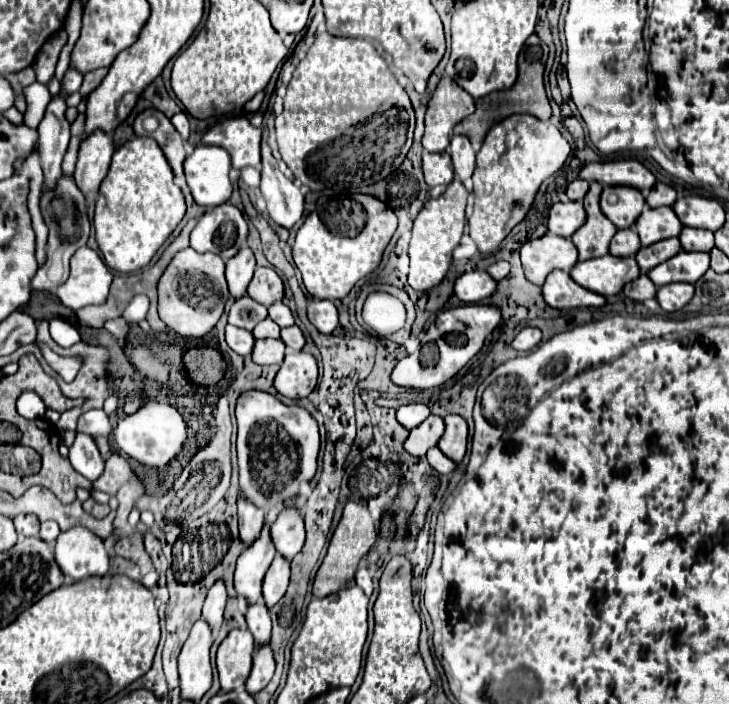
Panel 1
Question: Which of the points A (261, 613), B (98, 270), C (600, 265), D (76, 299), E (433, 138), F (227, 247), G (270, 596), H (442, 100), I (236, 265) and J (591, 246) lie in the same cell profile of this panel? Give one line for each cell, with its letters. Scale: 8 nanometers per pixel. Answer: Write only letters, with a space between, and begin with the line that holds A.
A
B D
C
E H
F
G
I
J

